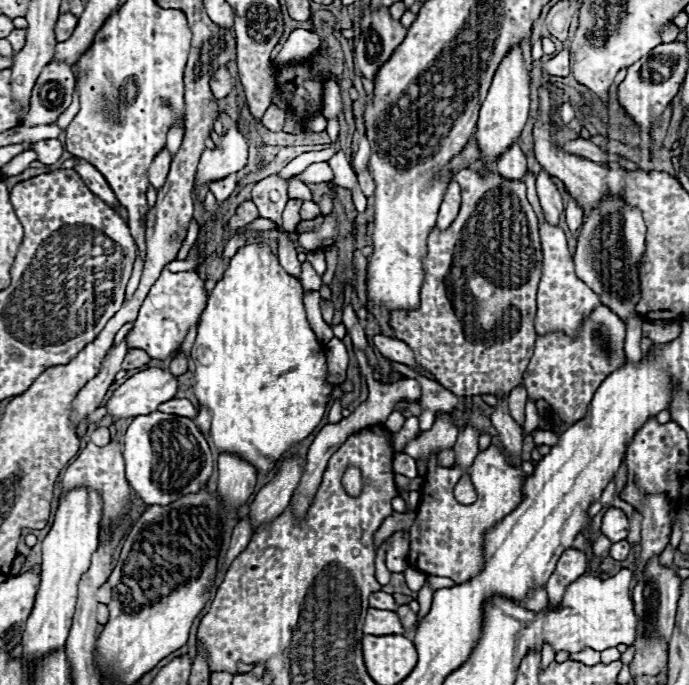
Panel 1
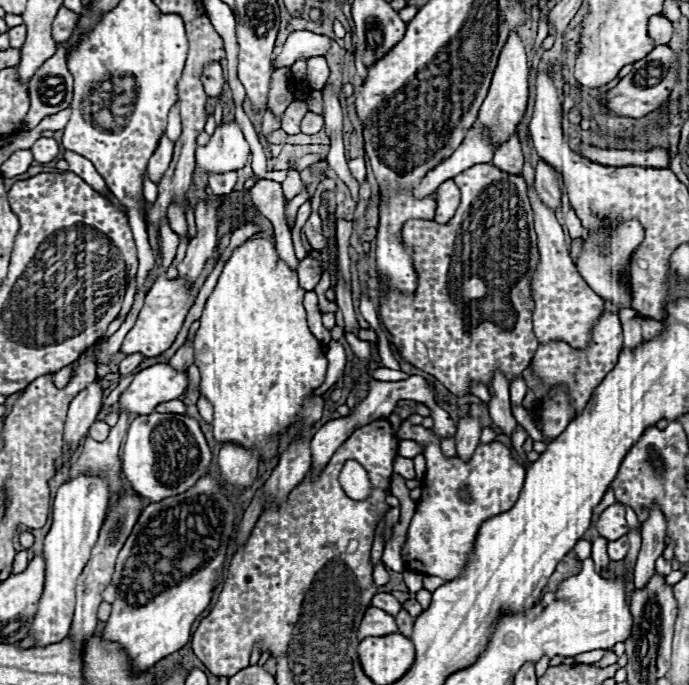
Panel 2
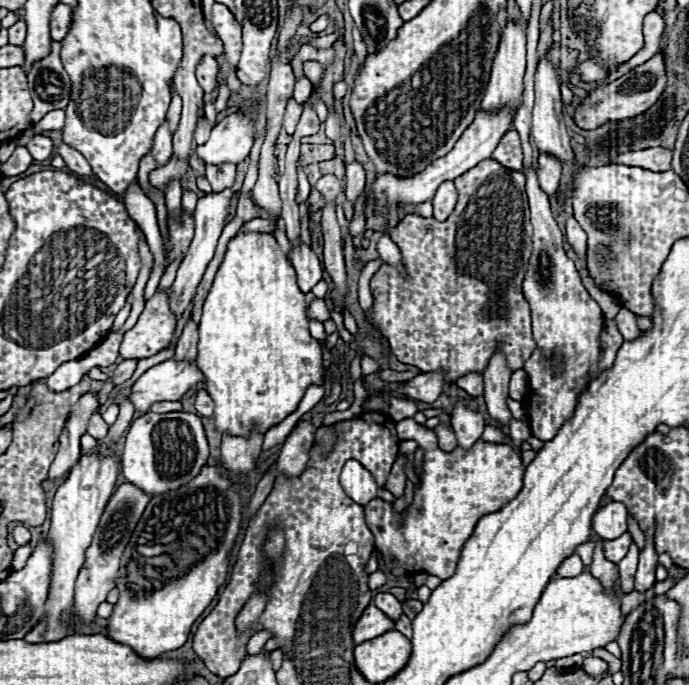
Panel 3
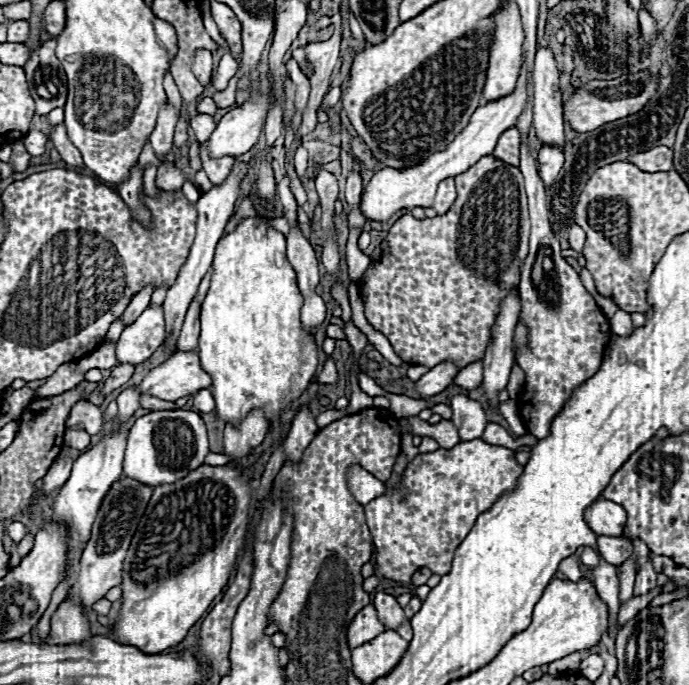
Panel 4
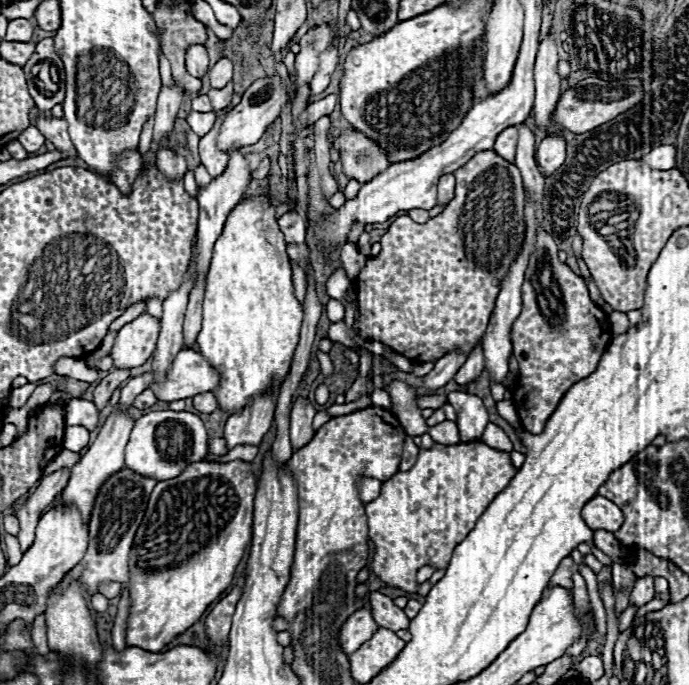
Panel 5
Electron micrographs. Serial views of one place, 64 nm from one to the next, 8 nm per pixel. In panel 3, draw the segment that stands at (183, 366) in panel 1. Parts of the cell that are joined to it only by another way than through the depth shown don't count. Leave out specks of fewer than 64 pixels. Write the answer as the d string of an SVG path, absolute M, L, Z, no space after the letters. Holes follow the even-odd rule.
M188 322L182 330L180 340L178 340L174 360L192 362L196 358L196 344L198 344L198 326L194 322Z

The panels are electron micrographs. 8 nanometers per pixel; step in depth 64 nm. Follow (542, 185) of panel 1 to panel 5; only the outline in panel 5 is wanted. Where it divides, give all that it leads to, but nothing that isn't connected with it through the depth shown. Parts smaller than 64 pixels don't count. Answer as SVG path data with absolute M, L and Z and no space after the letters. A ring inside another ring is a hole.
M546 136L536 148L536 162L542 168L544 176L556 172L566 158L566 142L562 136Z

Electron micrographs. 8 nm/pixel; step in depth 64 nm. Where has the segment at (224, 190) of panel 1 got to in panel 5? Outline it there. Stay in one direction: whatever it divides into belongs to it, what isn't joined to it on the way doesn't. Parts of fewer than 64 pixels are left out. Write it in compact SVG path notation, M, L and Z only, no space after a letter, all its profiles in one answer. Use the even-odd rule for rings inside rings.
M220 116L216 120L214 128L204 138L200 138L200 158L202 158L202 164L206 166L206 170L208 170L208 174L212 178L220 176L226 170L226 166L228 166L228 154L220 152L216 148L216 136L218 136L222 120L224 120L224 116Z

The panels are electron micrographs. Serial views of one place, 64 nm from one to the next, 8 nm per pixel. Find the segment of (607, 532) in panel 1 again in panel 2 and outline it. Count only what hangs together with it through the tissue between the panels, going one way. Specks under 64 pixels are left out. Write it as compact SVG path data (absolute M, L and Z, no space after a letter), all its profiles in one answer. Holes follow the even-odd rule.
M612 504L612 506L608 506L602 514L600 514L600 518L598 518L598 522L596 522L596 528L598 528L598 532L600 532L600 536L604 536L606 540L618 540L618 538L622 538L622 536L626 536L628 532L630 532L630 528L628 528L628 524L626 524L626 520L624 520L624 506L622 504Z

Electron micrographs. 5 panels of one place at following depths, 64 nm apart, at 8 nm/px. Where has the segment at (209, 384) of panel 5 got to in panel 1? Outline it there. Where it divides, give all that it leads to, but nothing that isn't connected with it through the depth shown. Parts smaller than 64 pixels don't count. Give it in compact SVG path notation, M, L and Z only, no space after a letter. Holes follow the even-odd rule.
M148 368L138 372L120 384L106 400L108 416L114 420L136 418L148 412L156 412L162 402L168 402L178 392L178 378L168 370Z

